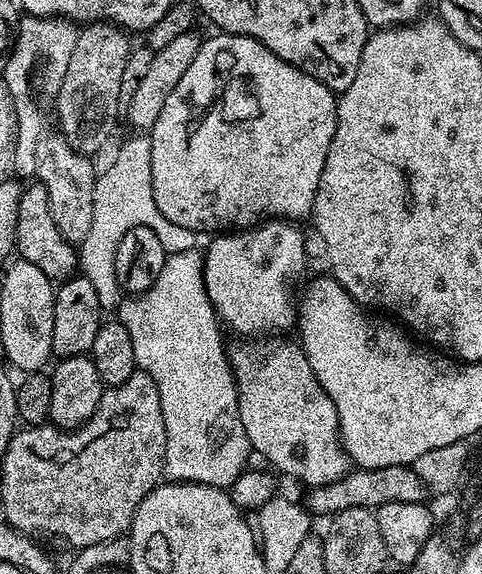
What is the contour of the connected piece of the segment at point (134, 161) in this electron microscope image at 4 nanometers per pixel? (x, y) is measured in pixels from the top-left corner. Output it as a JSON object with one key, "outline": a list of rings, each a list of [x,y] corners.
{"outline":[[[133,135],[137,136],[123,141],[117,157],[106,166],[105,173],[102,171],[98,175],[97,185],[93,188],[91,230],[87,230],[87,238],[83,238],[77,248],[80,275],[91,282],[102,310],[116,309],[123,296],[115,274],[115,254],[127,230],[135,230],[135,226],[155,230],[166,253],[191,250],[199,244],[198,233],[187,230],[187,226],[175,226],[175,222],[163,218],[159,206],[155,206],[155,194],[151,190],[151,142],[148,135]]]}

